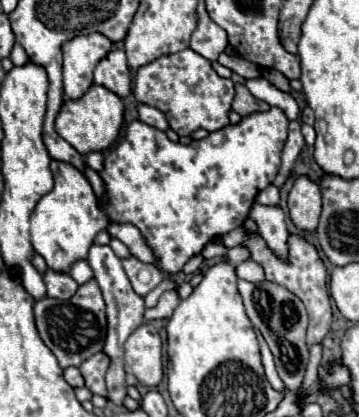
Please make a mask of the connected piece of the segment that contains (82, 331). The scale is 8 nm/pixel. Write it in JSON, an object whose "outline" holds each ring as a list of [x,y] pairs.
{"outline":[[[94,279],[80,285],[76,295],[68,301],[58,301],[52,297],[40,299],[34,303],[34,319],[36,329],[44,345],[56,355],[62,369],[78,367],[90,355],[100,353],[106,339],[106,313],[104,313],[104,299],[100,287]]]}

